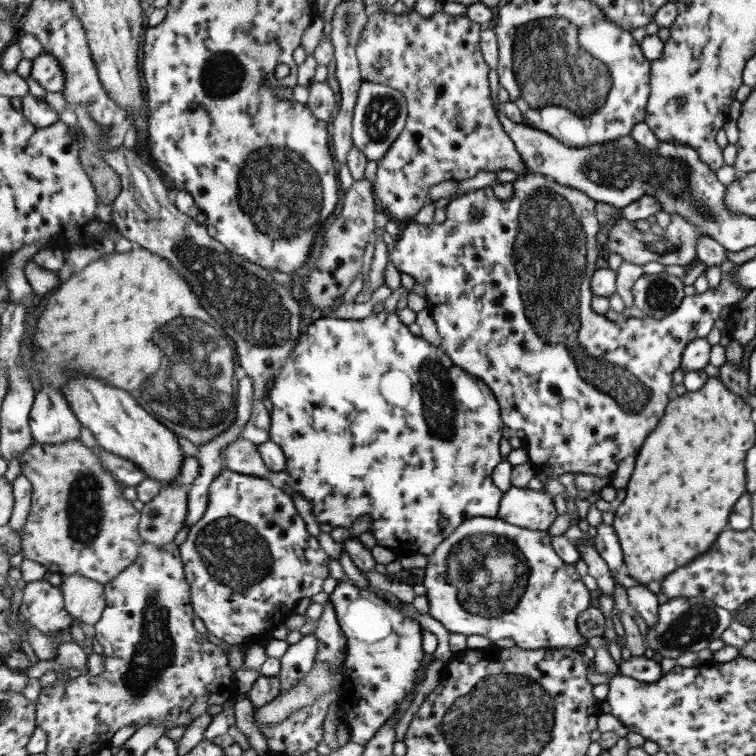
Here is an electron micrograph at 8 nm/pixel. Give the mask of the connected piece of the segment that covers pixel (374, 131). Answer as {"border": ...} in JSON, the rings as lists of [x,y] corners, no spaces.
{"border":[[[364,81],[361,85],[358,102],[354,111],[352,137],[357,148],[366,154],[368,160],[378,163],[397,141],[397,137],[408,121],[408,100],[392,86],[378,82]]]}

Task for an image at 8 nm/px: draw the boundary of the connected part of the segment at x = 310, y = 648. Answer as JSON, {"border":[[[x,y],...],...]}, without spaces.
{"border":[[[314,630],[306,632],[301,642],[290,645],[289,650],[282,656],[281,672],[278,677],[281,681],[282,692],[296,688],[302,678],[312,672],[316,664],[318,640]]]}

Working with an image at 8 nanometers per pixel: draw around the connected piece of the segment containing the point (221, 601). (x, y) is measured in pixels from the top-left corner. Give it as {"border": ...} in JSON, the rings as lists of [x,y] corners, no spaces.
{"border":[[[225,469],[211,484],[209,504],[205,516],[195,526],[190,527],[186,540],[180,545],[180,551],[184,559],[186,578],[192,587],[192,605],[196,616],[204,620],[209,633],[221,638],[229,645],[257,644],[261,634],[271,634],[273,630],[283,626],[287,622],[287,618],[291,618],[295,614],[297,602],[300,602],[300,600],[307,601],[311,596],[323,592],[323,582],[330,578],[331,558],[319,545],[317,538],[309,534],[307,524],[299,516],[299,510],[297,510],[291,495],[286,494],[281,488],[275,488],[267,478],[241,474],[229,469]]]}

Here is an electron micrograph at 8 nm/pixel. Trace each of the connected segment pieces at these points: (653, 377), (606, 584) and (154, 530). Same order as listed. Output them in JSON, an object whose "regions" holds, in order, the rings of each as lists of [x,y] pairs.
{"regions":[[[[529,173],[515,181],[514,191],[513,198],[500,199],[497,198],[494,187],[490,184],[482,189],[471,189],[462,195],[452,197],[447,205],[447,217],[442,223],[419,224],[417,220],[409,223],[395,239],[395,247],[390,253],[390,258],[399,272],[413,276],[425,287],[426,308],[429,308],[433,319],[437,322],[441,336],[439,347],[453,359],[453,362],[456,362],[457,366],[490,387],[500,403],[504,424],[512,432],[516,430],[524,432],[525,449],[529,453],[530,461],[537,468],[537,472],[548,478],[546,484],[543,484],[544,491],[513,488],[504,493],[498,516],[515,526],[547,531],[551,528],[553,520],[557,520],[559,516],[557,508],[553,505],[553,496],[565,494],[565,486],[559,482],[559,476],[565,472],[583,472],[599,477],[609,476],[611,480],[621,460],[629,456],[633,458],[639,456],[641,448],[645,445],[645,438],[659,422],[670,400],[668,395],[672,391],[672,373],[675,369],[680,368],[684,350],[688,347],[689,342],[703,339],[721,313],[721,308],[741,302],[741,299],[745,298],[750,290],[736,281],[738,265],[727,264],[722,269],[719,284],[715,289],[684,296],[676,310],[673,310],[668,316],[661,319],[643,317],[611,322],[607,316],[597,313],[593,308],[592,278],[599,269],[597,268],[597,260],[599,260],[597,234],[601,232],[601,222],[595,216],[597,200],[593,200],[588,194],[585,194],[585,191],[559,184],[546,175],[536,173]]],[[[578,544],[576,547],[582,554],[582,560],[587,564],[587,573],[595,579],[598,591],[609,595],[611,598],[615,592],[617,584],[613,579],[613,572],[608,562],[601,556],[596,545]]],[[[167,486],[151,502],[144,503],[140,535],[144,541],[161,546],[175,540],[186,524],[188,487]]]]}

